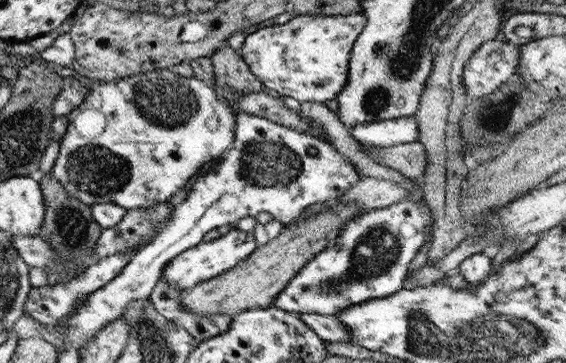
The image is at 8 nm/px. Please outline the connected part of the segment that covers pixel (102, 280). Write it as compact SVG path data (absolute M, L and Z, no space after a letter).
M151 239L144 241L144 243L141 243L138 247L132 247L130 251L103 257L101 261L89 264L81 273L69 278L66 282L59 282L50 286L31 287L24 301L24 310L27 311L27 315L29 315L33 321L37 321L37 323L40 322L41 325L49 329L49 327L56 325L57 319L62 319L62 317L65 317L72 311L72 305L74 305L82 295L91 293L99 289L102 285L105 285L108 281L111 281L111 279L124 268L124 265L128 262L129 256L132 256L141 246L150 241Z

